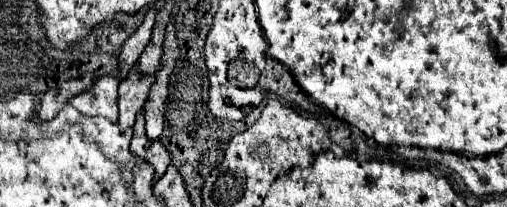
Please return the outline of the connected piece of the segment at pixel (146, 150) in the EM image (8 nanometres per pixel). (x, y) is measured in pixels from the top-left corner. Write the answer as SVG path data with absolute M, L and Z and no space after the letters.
M143 112L137 114L137 120L133 124L131 154L135 154L135 156L143 158L145 162L149 162L153 166L153 170L155 170L155 178L161 178L163 172L167 170L167 166L171 164L171 158L169 158L169 152L165 150L165 146L159 140L155 140L155 142L147 140Z

